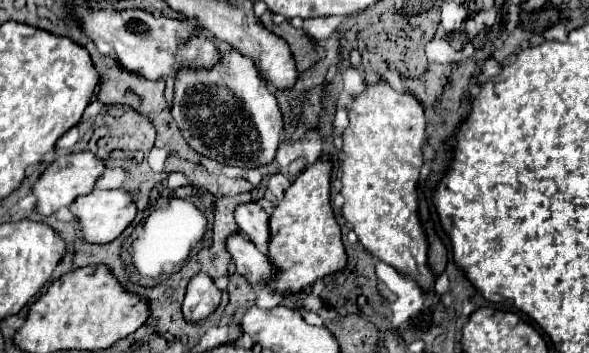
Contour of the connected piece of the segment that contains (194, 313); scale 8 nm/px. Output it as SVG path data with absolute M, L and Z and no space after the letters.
M206 273L194 275L188 283L186 297L182 303L184 319L190 323L206 319L218 307L220 295L222 295L222 291L214 285L212 277L208 277Z

